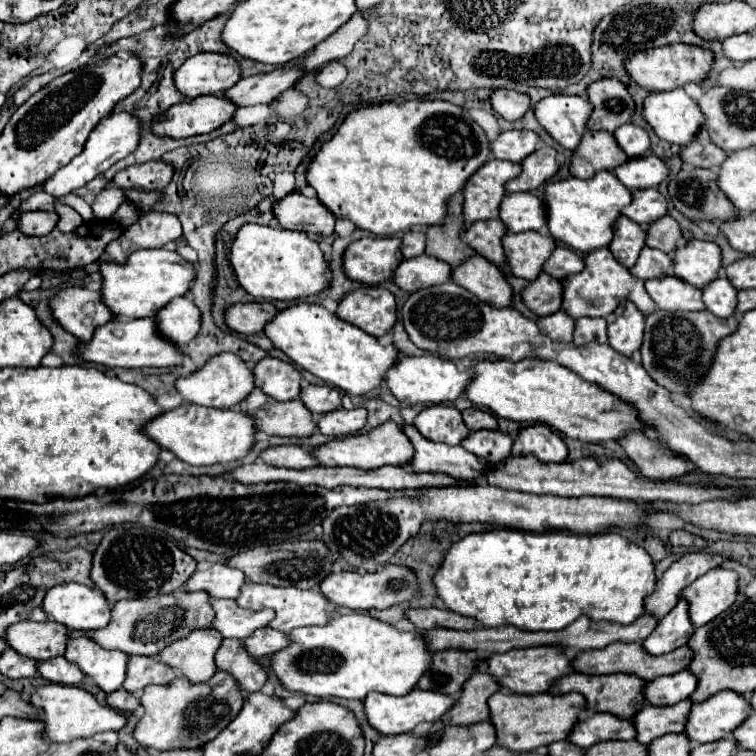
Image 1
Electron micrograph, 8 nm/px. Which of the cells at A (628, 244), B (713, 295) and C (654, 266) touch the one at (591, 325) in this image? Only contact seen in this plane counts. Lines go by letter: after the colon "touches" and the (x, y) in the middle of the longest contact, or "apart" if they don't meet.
A: apart
B: apart
C: apart

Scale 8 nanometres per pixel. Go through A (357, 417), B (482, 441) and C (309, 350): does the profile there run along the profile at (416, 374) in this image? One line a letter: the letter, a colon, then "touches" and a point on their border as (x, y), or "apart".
A: apart
B: apart
C: touches (389, 368)

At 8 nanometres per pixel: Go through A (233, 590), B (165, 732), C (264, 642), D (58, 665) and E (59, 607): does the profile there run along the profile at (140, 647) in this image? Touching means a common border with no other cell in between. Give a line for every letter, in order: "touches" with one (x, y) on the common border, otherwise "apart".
A: touches (199, 590)
B: apart
C: apart
D: apart
E: touches (100, 627)

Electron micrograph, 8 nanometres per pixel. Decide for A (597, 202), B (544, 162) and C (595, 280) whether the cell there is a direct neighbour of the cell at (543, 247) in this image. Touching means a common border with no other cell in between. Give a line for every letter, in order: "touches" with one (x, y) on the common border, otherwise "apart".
A: touches (552, 236)
B: apart
C: apart

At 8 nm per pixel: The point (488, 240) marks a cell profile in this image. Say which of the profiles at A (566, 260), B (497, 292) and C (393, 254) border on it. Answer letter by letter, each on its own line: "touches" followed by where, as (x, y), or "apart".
A: apart
B: touches (488, 260)
C: apart

